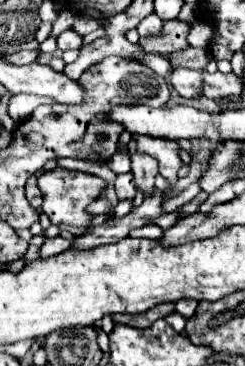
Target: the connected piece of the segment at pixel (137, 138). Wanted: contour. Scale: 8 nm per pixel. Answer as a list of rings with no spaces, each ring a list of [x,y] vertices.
[[[133,135],[137,153],[151,155],[159,161],[159,173],[171,183],[177,183],[177,171],[183,167],[181,147],[177,141],[165,143],[165,139],[145,139],[145,135]]]

